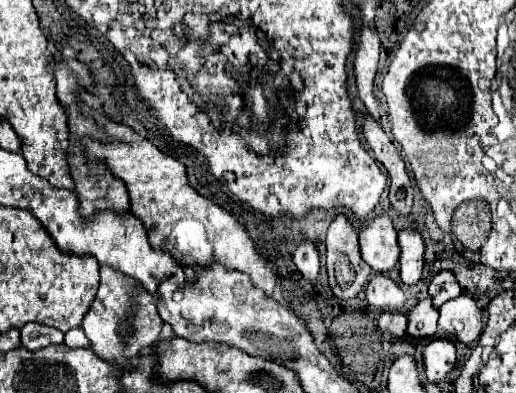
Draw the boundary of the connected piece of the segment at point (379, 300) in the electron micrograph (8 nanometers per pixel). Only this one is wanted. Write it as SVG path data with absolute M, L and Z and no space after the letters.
M376 275L366 285L366 299L372 307L378 307L382 311L400 311L406 303L404 291L388 277Z

